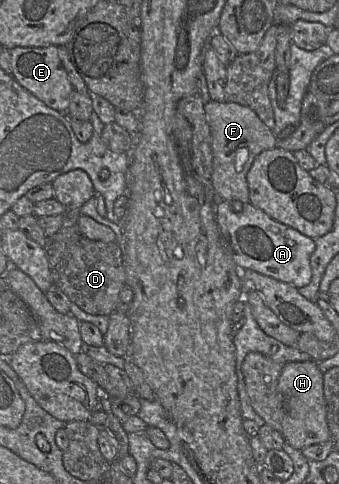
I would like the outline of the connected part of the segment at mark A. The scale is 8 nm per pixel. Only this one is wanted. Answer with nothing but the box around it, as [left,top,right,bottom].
[215,200,316,288]

